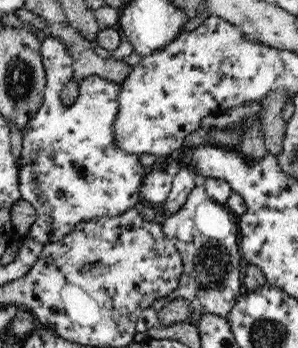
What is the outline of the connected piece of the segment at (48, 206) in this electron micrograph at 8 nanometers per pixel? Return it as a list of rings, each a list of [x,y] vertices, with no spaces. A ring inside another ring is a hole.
[[[48,34],[45,38],[42,39],[42,44],[40,46],[41,53],[41,63],[43,63],[43,69],[45,69],[45,90],[44,90],[44,101],[40,108],[29,118],[27,129],[22,132],[22,149],[20,156],[18,158],[18,179],[19,179],[19,188],[21,199],[31,203],[37,216],[35,222],[29,226],[29,230],[23,236],[18,238],[20,240],[20,246],[22,246],[22,239],[33,238],[37,242],[46,245],[51,242],[51,240],[59,240],[63,238],[65,234],[71,232],[73,228],[79,222],[87,222],[87,220],[95,220],[95,218],[101,218],[101,216],[117,216],[129,208],[133,208],[137,202],[141,201],[140,198],[140,186],[143,182],[143,178],[147,173],[147,168],[141,164],[140,156],[142,154],[127,154],[124,150],[119,148],[119,145],[115,140],[115,119],[117,118],[117,113],[119,110],[118,105],[118,94],[120,91],[121,83],[107,81],[100,76],[94,76],[89,80],[85,80],[80,84],[79,96],[72,104],[65,104],[61,101],[61,90],[71,78],[73,78],[73,57],[71,51],[67,48],[67,45],[60,39],[55,38]]]

